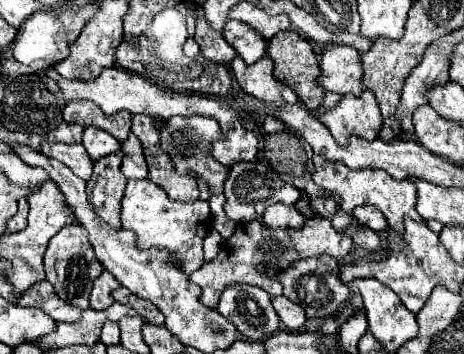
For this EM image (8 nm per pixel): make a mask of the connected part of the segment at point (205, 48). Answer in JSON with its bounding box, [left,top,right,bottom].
[195,16,235,64]

